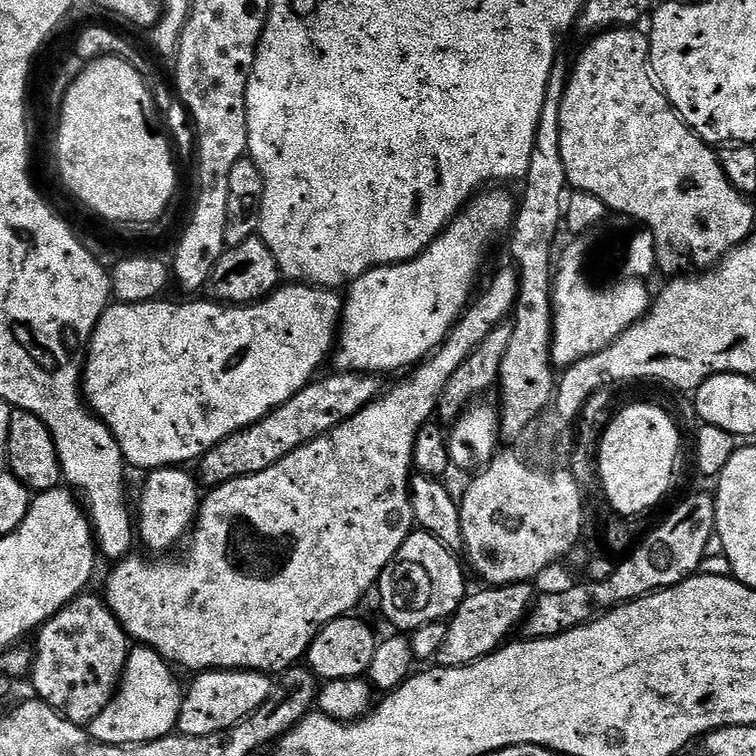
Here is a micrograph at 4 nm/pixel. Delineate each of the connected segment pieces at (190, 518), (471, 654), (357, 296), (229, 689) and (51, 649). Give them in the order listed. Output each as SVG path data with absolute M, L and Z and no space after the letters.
M173 466L171 468L153 468L147 473L144 480L144 489L140 492L140 516L138 512L138 540L145 544L152 554L168 554L172 547L183 541L191 533L195 522L196 513L200 510L202 499L202 488L197 477L188 473L189 469L184 466Z
M531 583L484 586L481 592L469 591L458 610L447 621L446 638L442 650L434 658L441 668L461 668L489 656L509 639L512 631L523 625L533 603Z
M492 186L480 190L456 213L443 232L439 232L412 260L401 264L384 264L381 268L372 268L357 280L351 281L342 300L342 323L338 329L338 339L334 345L335 367L342 372L361 374L385 374L396 372L399 368L411 369L425 358L433 355L443 344L453 324L460 319L465 308L473 299L472 287L476 284L476 275L480 272L480 263L484 255L492 248L499 236L507 237L512 230L518 207L514 196L503 192L503 187Z
M209 670L195 677L192 685L187 685L180 701L180 713L176 727L181 736L218 736L228 731L238 722L242 722L266 698L270 698L274 680L266 672L247 670Z
M81 594L71 600L67 608L49 618L39 629L35 637L37 640L36 644L34 643L34 659L30 673L32 688L36 691L33 693L55 712L61 712L70 722L81 726L87 726L94 718L98 718L98 714L102 714L102 710L116 695L130 651L130 637L116 615L109 610L107 603L99 595L88 595Z

